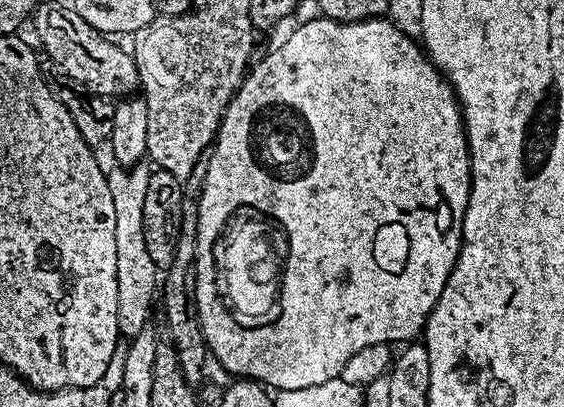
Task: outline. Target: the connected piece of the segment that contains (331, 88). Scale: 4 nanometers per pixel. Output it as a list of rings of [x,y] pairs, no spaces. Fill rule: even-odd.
[[[315,16],[312,22],[307,22],[304,26],[299,26],[268,58],[263,58],[259,63],[256,61],[250,67],[249,73],[244,77],[243,83],[231,97],[231,103],[227,105],[227,110],[223,114],[223,119],[219,125],[219,133],[206,155],[207,171],[205,172],[205,184],[199,193],[199,201],[194,207],[193,213],[197,220],[197,233],[195,234],[195,299],[197,300],[197,316],[201,324],[201,332],[207,341],[207,349],[210,357],[215,358],[228,370],[243,380],[254,380],[264,387],[272,388],[276,391],[296,390],[297,388],[313,388],[313,384],[325,384],[325,380],[333,380],[340,377],[345,368],[346,362],[354,353],[370,346],[386,346],[388,344],[407,344],[412,340],[418,339],[423,333],[423,327],[427,324],[427,317],[431,315],[431,309],[437,304],[441,292],[447,283],[447,277],[453,272],[455,261],[459,255],[459,249],[463,247],[463,217],[465,208],[469,204],[469,192],[471,191],[471,157],[467,147],[467,130],[463,127],[463,111],[459,108],[459,99],[455,96],[455,89],[451,83],[439,73],[435,63],[427,57],[424,47],[416,39],[401,32],[386,17],[369,18],[366,22],[335,22],[332,18]],[[283,106],[288,106],[291,110],[296,110],[303,117],[303,130],[307,133],[307,139],[303,146],[307,149],[307,154],[311,157],[311,163],[306,167],[307,178],[299,178],[299,182],[294,184],[283,183],[283,178],[279,182],[271,182],[271,174],[267,174],[267,166],[259,162],[259,157],[265,156],[269,152],[279,156],[283,150],[283,134],[275,130],[271,123],[271,118],[275,118],[282,112]]]

